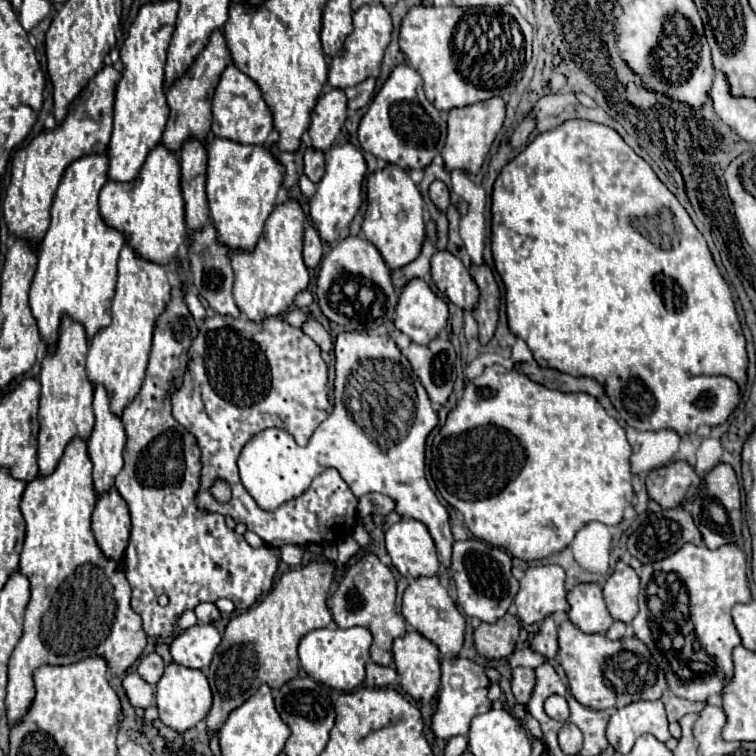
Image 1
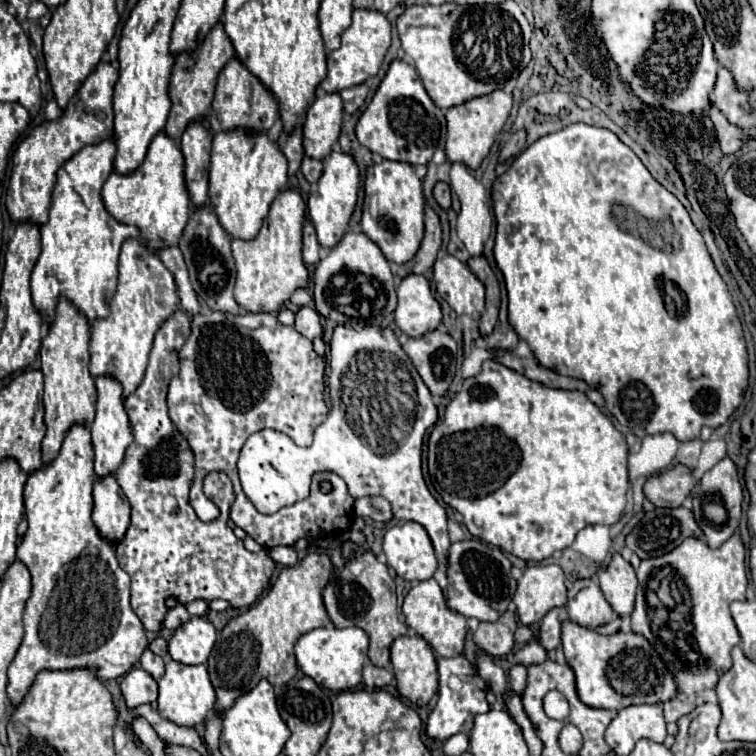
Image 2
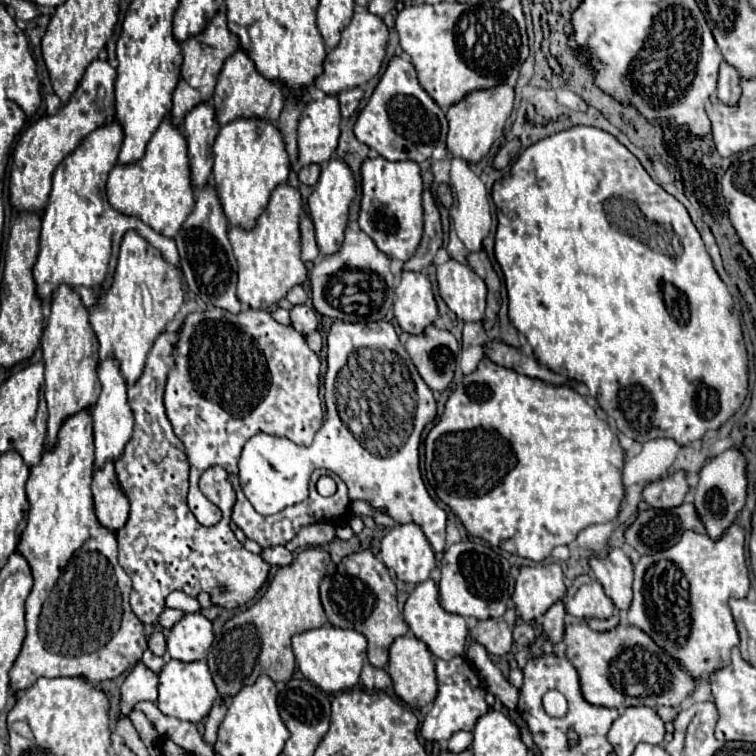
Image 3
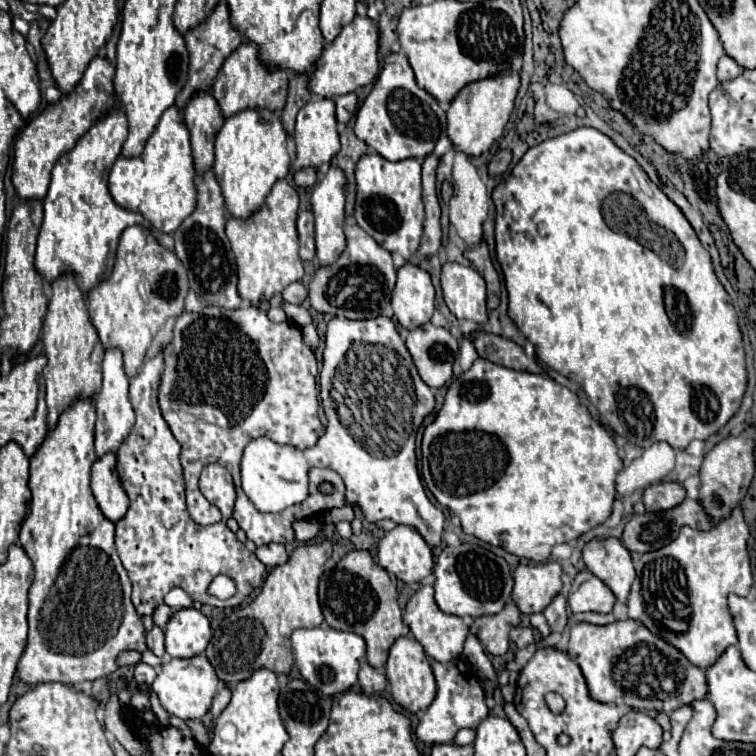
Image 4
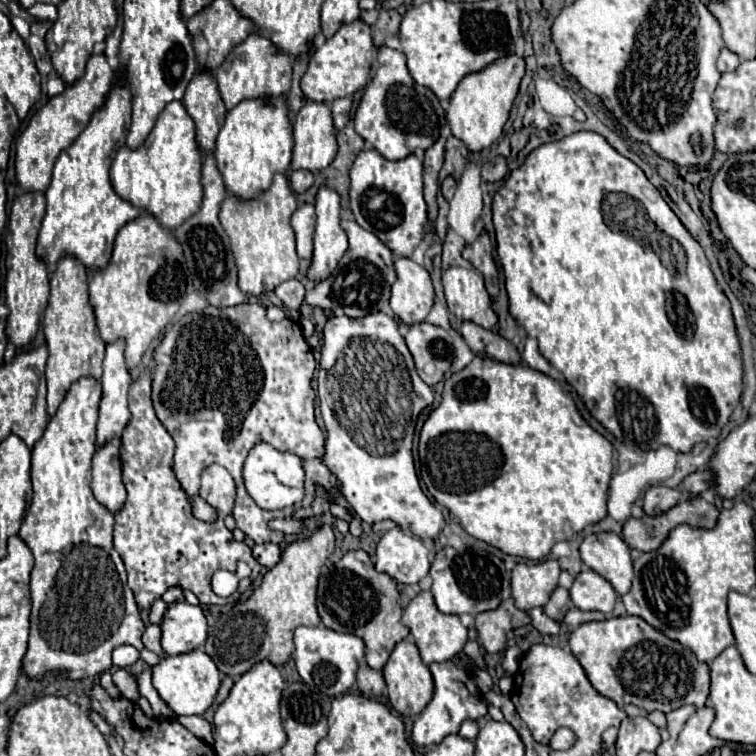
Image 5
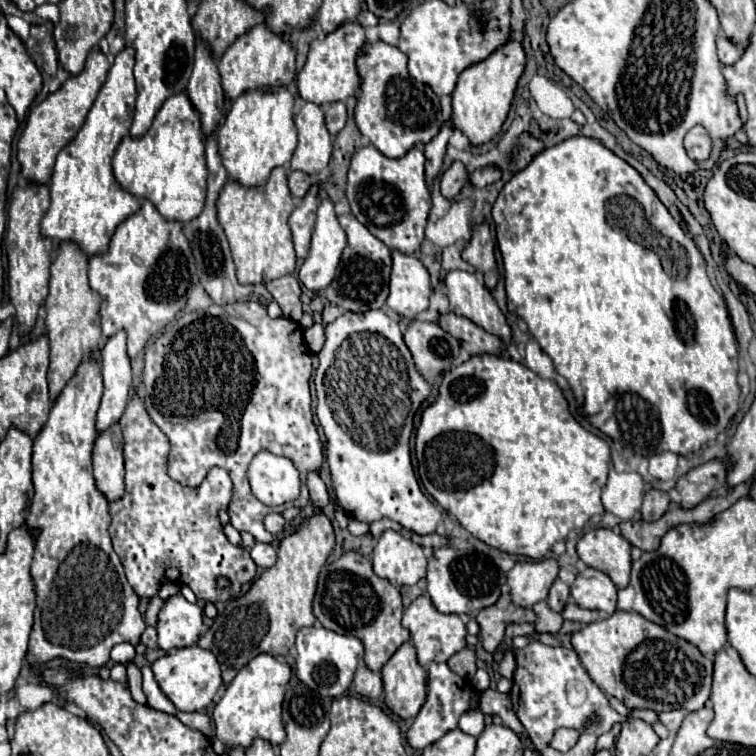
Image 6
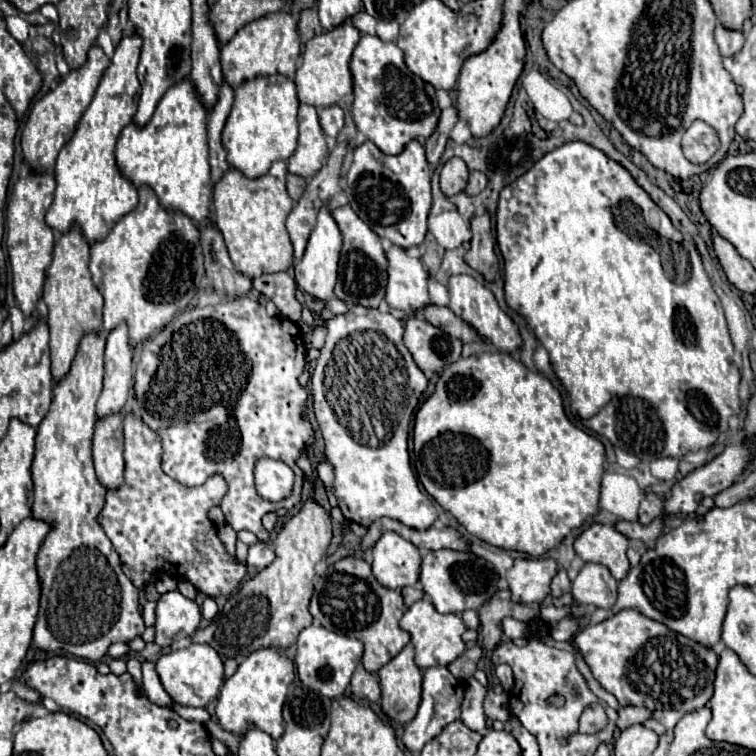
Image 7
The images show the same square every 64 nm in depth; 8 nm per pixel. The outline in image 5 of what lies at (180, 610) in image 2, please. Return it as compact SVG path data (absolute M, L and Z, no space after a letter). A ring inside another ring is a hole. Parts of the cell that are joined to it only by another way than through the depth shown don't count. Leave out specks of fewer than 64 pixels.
M158 598L154 604L152 604L152 608L150 608L150 624L160 624L162 622L162 616L164 616L164 612L166 612L166 602L162 600L162 598Z

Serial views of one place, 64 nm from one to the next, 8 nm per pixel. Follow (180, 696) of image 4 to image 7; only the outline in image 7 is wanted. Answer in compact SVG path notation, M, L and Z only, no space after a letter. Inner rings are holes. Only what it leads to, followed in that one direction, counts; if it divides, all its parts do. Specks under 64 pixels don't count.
M190 644L188 648L162 654L156 662L156 672L170 698L180 702L182 706L206 706L210 700L216 698L224 682L222 658L208 644Z

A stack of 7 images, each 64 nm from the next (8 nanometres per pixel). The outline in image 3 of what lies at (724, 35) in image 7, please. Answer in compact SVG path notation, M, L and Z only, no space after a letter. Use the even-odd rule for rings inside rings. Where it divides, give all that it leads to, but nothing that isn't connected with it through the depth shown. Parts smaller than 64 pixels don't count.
M722 60L720 74L718 74L718 90L716 90L716 94L718 94L718 98L722 102L732 104L732 102L736 102L740 98L738 80L740 80L738 70L732 64L728 64L726 60Z

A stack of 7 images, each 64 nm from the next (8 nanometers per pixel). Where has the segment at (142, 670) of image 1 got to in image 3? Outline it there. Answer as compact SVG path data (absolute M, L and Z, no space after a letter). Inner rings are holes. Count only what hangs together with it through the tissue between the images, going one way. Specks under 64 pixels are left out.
M146 650L146 652L144 652L142 662L144 662L150 670L154 670L154 672L160 672L160 670L162 670L162 666L164 666L164 660L162 660L160 656L154 656L150 650Z

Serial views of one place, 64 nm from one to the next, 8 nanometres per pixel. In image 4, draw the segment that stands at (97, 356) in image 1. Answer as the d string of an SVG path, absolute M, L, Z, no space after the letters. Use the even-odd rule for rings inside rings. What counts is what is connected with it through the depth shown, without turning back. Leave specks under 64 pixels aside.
M146 224L128 226L120 236L118 250L116 250L116 262L114 262L110 276L100 280L88 292L88 312L90 312L92 324L98 330L98 336L102 340L104 348L116 348L118 346L122 350L124 370L126 370L128 378L132 378L140 370L140 366L144 364L146 350L148 350L152 338L158 334L158 330L166 324L166 320L182 314L184 298L186 298L188 292L190 292L188 270L178 260L178 256L158 242L158 238L154 236L150 226L146 226Z

